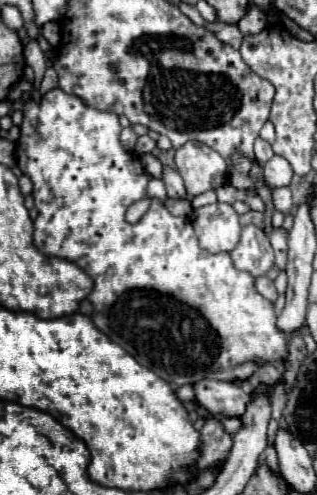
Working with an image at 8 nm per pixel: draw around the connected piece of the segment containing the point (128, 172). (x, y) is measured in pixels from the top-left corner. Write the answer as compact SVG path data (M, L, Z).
M59 87L45 93L41 97L41 101L29 99L23 105L21 137L17 141L17 165L33 181L33 199L35 199L35 209L39 211L39 215L35 219L35 235L33 235L35 247L49 257L59 257L59 259L67 259L71 263L77 263L93 279L95 287L93 287L93 293L89 295L89 301L93 305L93 317L91 319L93 319L95 327L99 331L103 331L113 343L119 343L137 363L151 367L151 371L155 371L161 379L167 379L167 383L171 383L173 387L197 383L205 377L221 379L221 381L233 381L237 377L247 379L259 363L273 363L273 365L281 363L287 357L287 335L275 327L275 321L277 321L275 309L267 299L263 299L255 291L253 277L245 271L235 269L229 253L215 253L213 255L213 253L201 249L197 235L191 227L191 221L187 217L173 217L159 199L151 199L151 207L147 211L147 215L141 217L139 223L131 225L131 223L125 221L127 207L133 205L135 201L143 199L143 197L147 197L147 183L151 181L151 177L143 169L139 157L135 153L127 151L121 145L119 137L121 137L121 125L119 125L119 119L117 119L115 113L99 111L99 109L83 103L83 99L79 99L77 95L69 95L69 93L61 91Z

